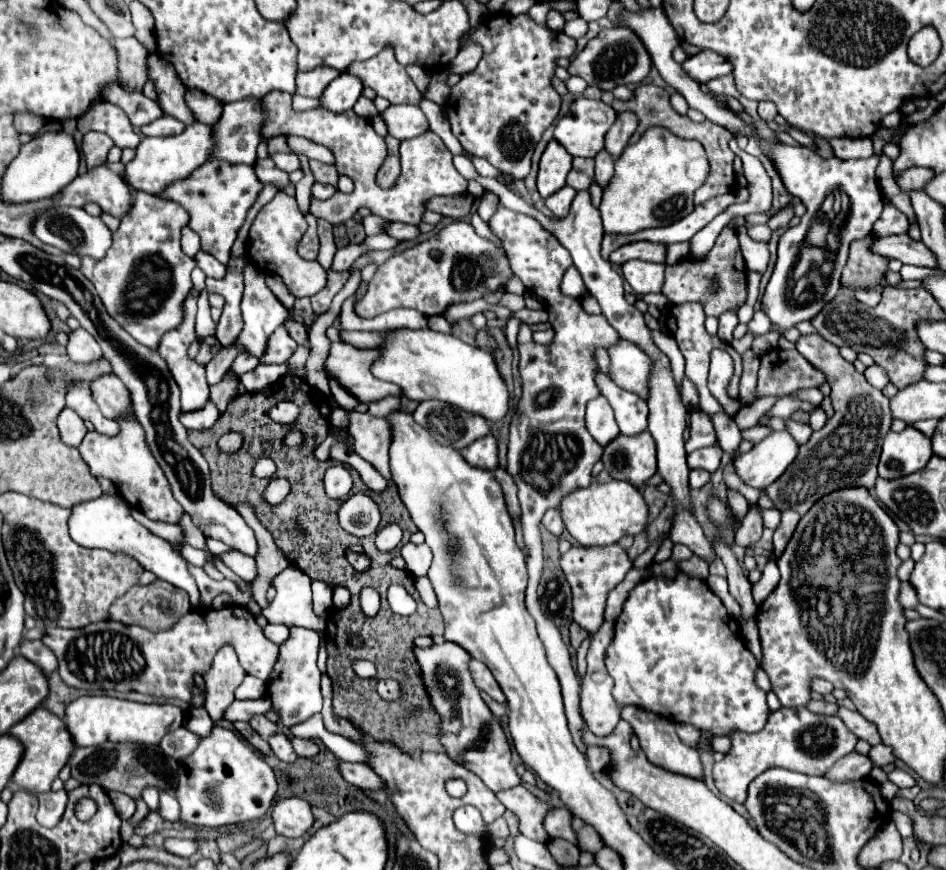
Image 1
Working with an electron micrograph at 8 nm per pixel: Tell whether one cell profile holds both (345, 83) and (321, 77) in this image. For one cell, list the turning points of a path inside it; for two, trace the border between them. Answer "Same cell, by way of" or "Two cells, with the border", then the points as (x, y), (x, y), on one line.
Two cells, with the border (319, 98), (323, 96), (324, 90), (326, 90), (326, 88), (332, 83), (332, 80), (335, 80), (339, 76), (339, 73)

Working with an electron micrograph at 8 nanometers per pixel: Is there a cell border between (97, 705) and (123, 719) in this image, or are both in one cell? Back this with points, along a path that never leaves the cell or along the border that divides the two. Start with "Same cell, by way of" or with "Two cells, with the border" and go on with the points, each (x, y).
Same cell, by way of (108, 715)

